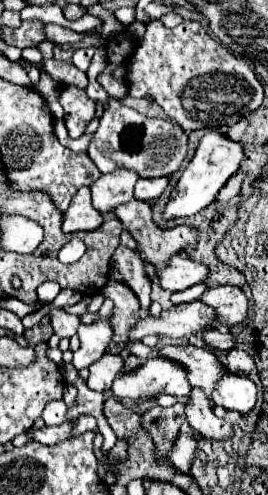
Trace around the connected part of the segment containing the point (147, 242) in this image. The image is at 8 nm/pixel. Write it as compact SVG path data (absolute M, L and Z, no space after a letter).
M132 199L130 203L118 207L118 211L114 211L114 217L118 217L124 225L124 229L128 229L132 233L132 237L138 243L138 253L144 257L144 263L148 263L152 269L162 271L166 267L166 263L174 257L184 253L184 249L198 245L198 237L200 231L188 225L178 225L172 229L162 229L154 219L152 219L152 205L146 201L136 201Z

